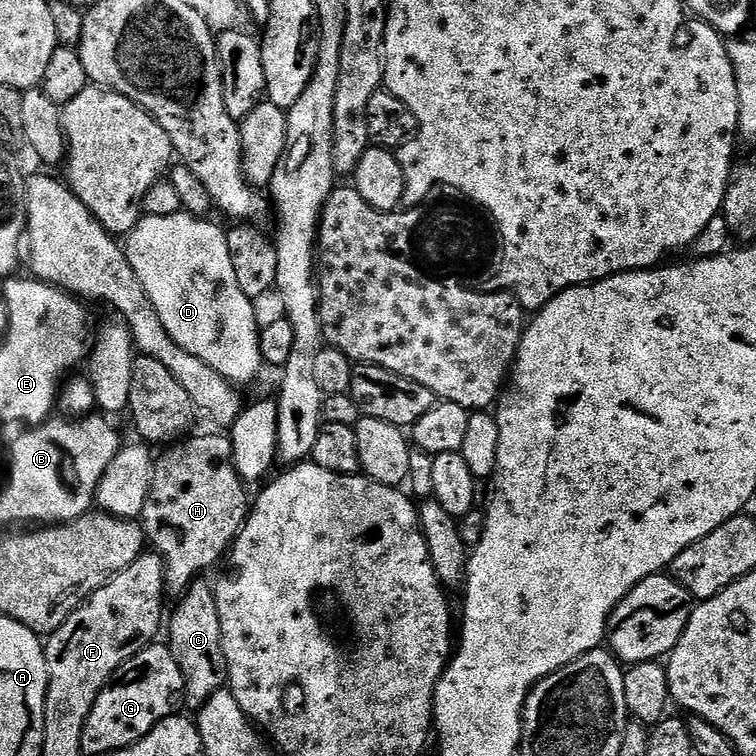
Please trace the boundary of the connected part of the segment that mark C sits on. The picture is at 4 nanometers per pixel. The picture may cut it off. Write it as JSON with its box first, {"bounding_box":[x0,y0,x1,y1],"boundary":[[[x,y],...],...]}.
{"bounding_box":[166,586,228,706],"boundary":[[[193,586],[179,597],[180,605],[171,609],[166,624],[166,643],[182,670],[187,703],[202,706],[228,682],[228,663],[222,646],[222,626],[218,616],[216,593],[211,587]]]}

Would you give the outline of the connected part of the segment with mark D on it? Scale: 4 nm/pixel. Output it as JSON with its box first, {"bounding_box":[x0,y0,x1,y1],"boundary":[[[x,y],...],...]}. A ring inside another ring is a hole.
{"bounding_box":[123,210,264,386],"boundary":[[[183,210],[178,214],[166,214],[166,218],[144,216],[127,233],[123,250],[130,266],[134,266],[134,274],[138,274],[138,282],[142,282],[162,326],[166,326],[168,337],[182,350],[194,354],[194,358],[202,358],[206,366],[218,370],[233,384],[245,386],[259,374],[264,364],[264,356],[260,353],[262,324],[256,321],[257,305],[249,296],[242,294],[242,286],[238,286],[234,262],[230,262],[227,231],[210,221]]]}

